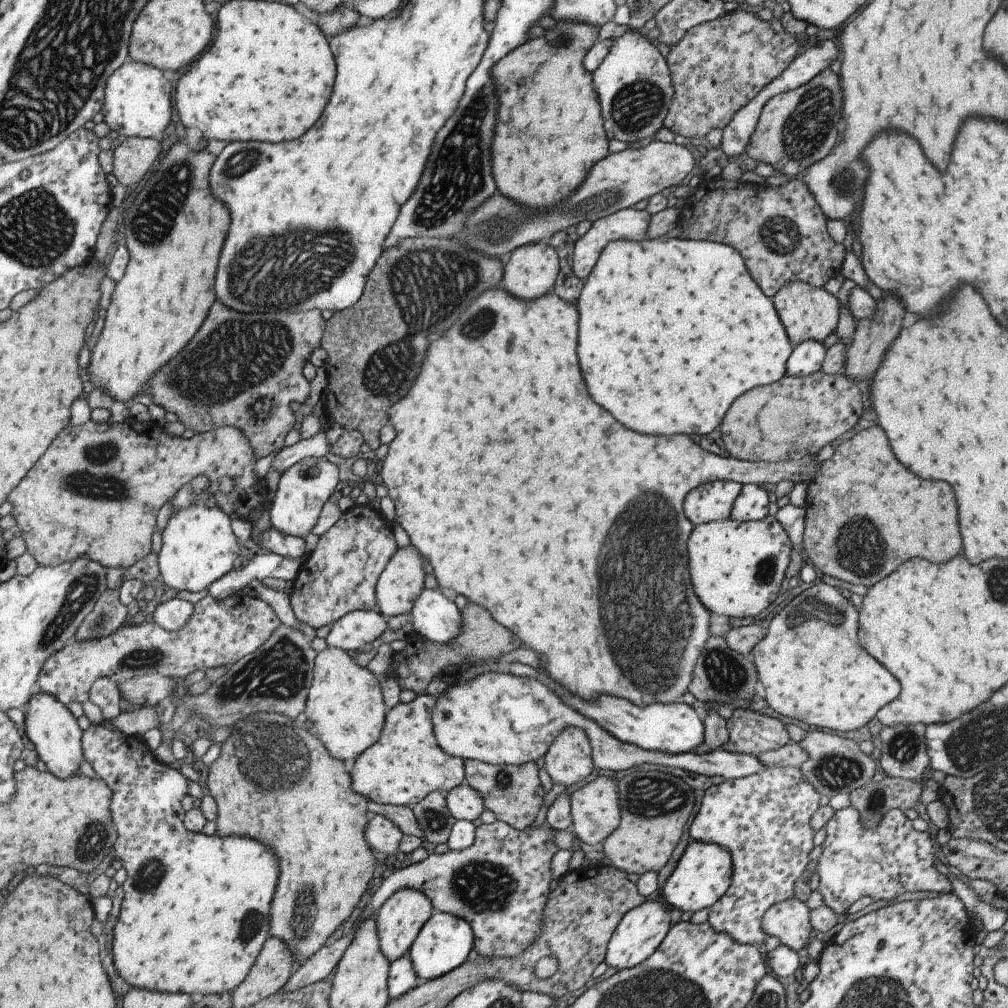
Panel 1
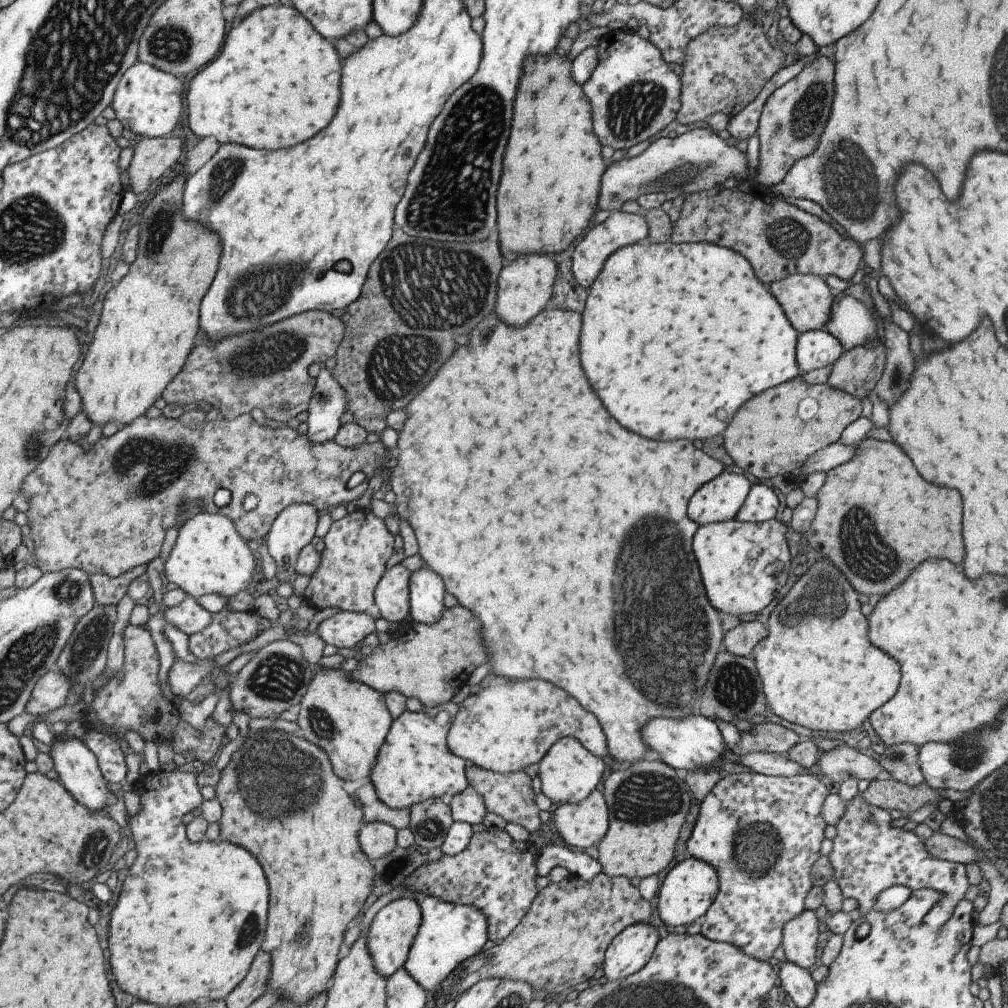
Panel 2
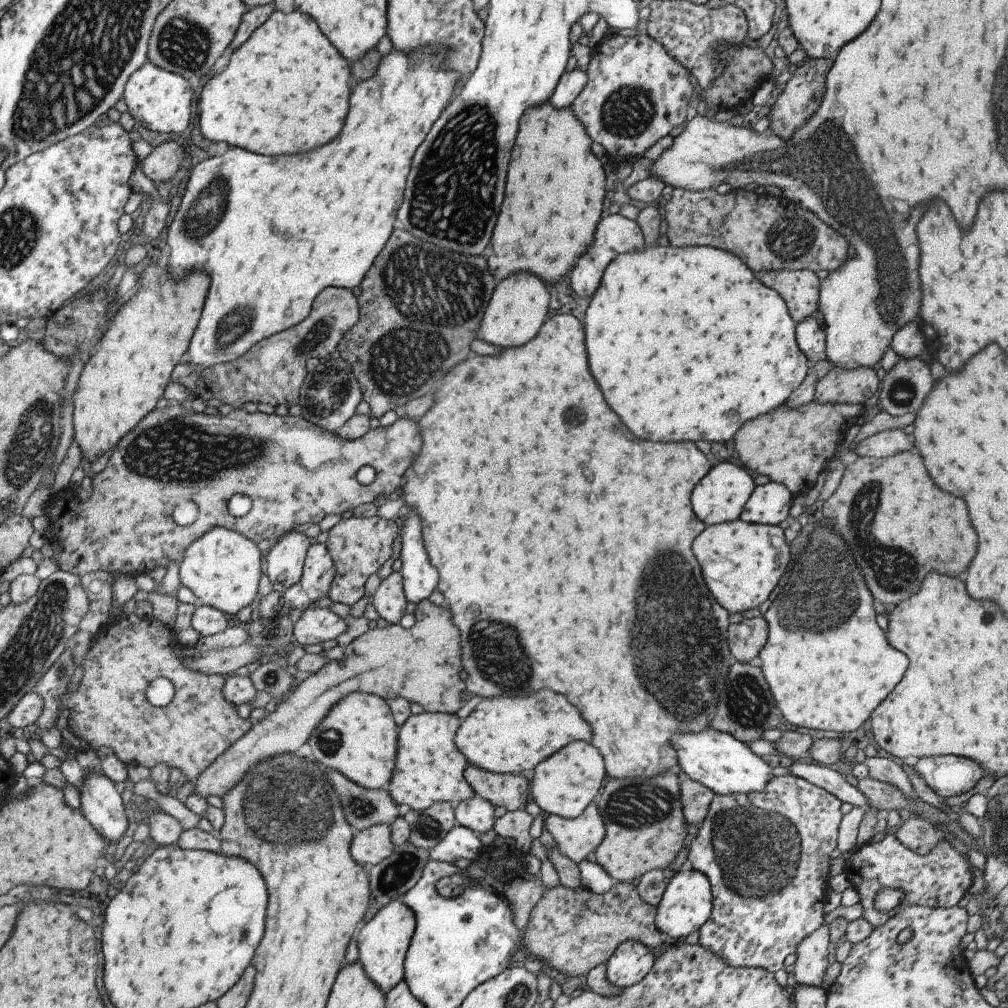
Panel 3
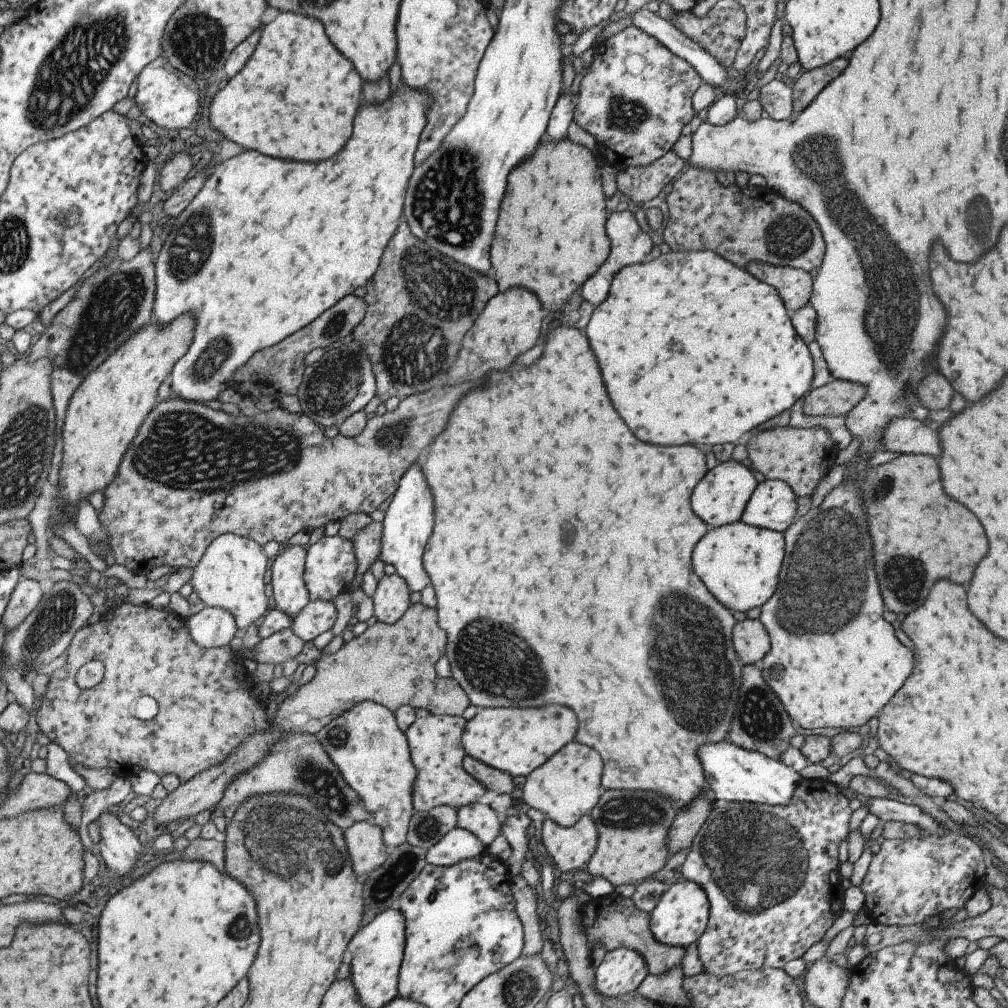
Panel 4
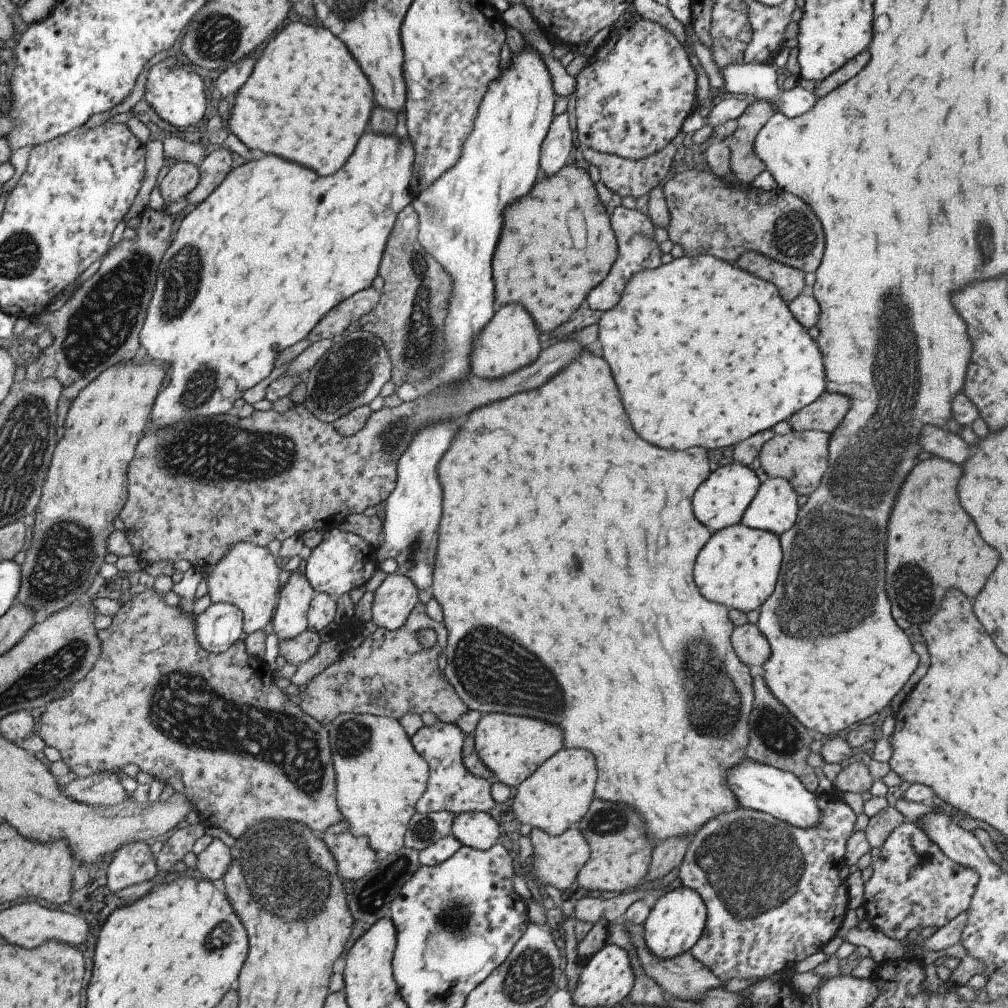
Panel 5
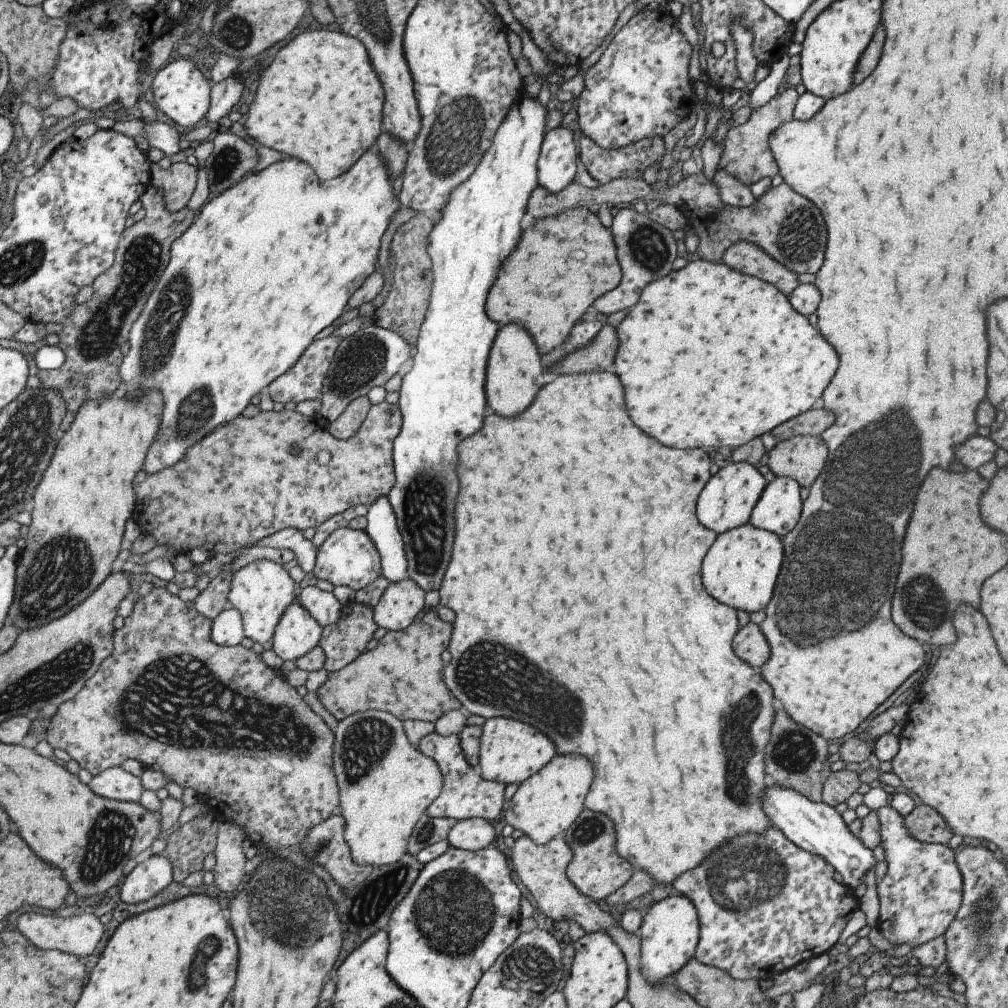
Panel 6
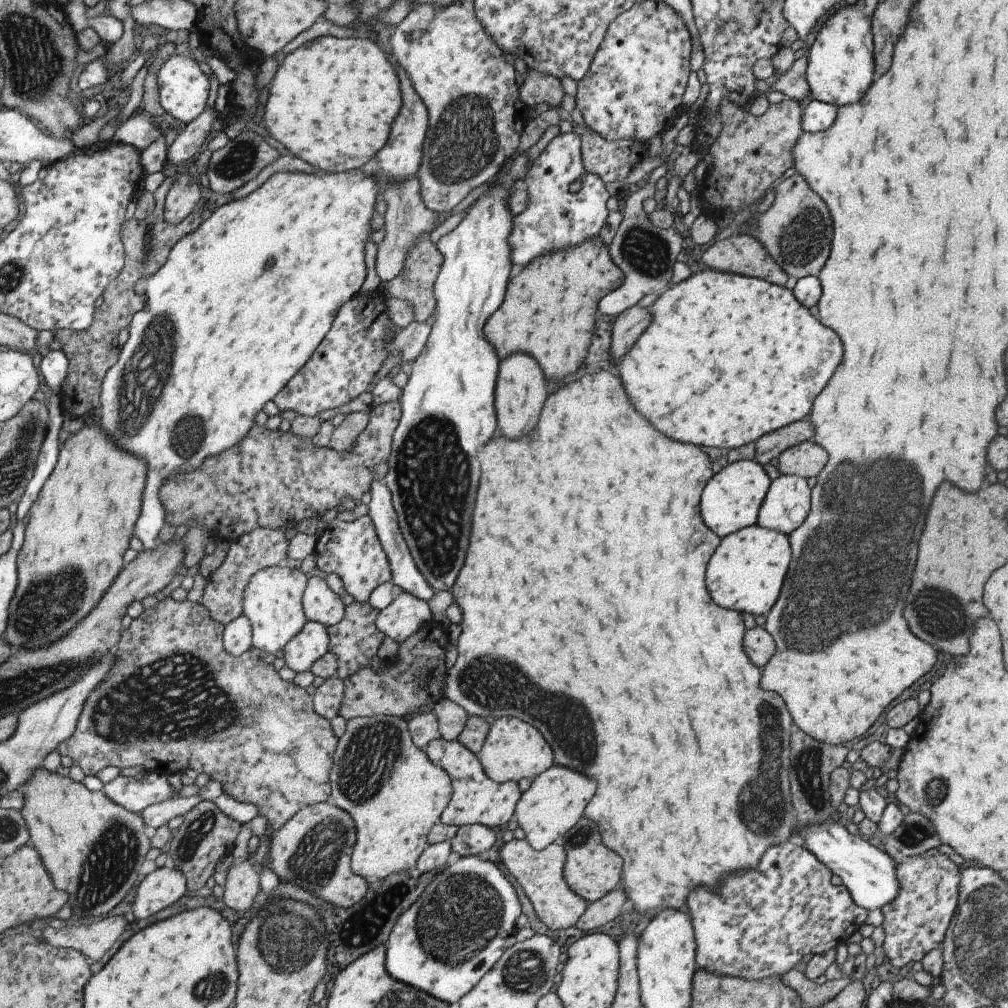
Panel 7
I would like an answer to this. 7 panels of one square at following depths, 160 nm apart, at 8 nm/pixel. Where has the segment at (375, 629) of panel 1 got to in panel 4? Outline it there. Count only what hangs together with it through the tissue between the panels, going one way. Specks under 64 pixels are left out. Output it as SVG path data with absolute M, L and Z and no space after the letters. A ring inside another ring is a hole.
M315 599L309 601L301 608L299 614L292 618L290 629L303 642L309 642L315 636L330 630L335 622L335 615L335 607L331 600Z

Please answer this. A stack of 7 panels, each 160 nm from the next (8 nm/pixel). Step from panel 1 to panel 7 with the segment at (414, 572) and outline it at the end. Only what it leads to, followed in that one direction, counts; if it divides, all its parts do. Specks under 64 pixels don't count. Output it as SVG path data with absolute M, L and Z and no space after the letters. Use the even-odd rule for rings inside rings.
M395 590L391 602L376 614L374 625L396 643L402 643L427 621L432 621L427 603L408 592Z

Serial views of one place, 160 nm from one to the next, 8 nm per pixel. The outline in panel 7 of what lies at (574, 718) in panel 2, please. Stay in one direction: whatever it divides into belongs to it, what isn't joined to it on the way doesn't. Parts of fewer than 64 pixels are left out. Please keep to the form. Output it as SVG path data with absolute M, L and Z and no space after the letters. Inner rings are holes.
M499 717L488 726L482 747L477 754L483 774L496 783L515 781L521 778L534 779L553 764L551 748L543 736L530 724L515 717Z

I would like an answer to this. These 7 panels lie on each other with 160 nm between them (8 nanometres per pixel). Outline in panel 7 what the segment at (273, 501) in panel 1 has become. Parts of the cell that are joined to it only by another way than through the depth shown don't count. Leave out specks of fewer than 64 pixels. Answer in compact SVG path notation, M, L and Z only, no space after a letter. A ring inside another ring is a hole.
M306 619L301 630L283 645L284 665L296 673L307 671L315 660L327 652L327 641L326 626Z

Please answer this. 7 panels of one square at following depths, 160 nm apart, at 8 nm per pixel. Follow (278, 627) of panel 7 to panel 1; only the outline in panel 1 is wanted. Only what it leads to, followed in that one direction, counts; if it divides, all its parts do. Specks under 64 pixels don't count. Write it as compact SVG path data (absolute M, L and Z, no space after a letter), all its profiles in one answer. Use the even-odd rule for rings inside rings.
M203 502L191 503L188 507L171 511L171 518L162 530L162 547L158 553L160 581L165 588L195 592L209 587L214 580L221 578L227 572L231 572L235 556L239 552L239 546L237 546L238 539L231 534L229 524L231 524L229 518L221 512L217 505L209 508Z

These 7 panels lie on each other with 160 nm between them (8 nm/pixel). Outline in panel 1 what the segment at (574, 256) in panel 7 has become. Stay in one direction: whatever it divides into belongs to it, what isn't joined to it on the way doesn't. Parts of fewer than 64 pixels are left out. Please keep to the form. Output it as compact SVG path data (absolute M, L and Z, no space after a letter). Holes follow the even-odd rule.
M559 19L541 36L523 41L490 68L499 100L491 172L503 196L529 206L551 206L569 196L587 170L609 154L599 102L591 88L591 76L582 65L585 53L597 42L599 29Z

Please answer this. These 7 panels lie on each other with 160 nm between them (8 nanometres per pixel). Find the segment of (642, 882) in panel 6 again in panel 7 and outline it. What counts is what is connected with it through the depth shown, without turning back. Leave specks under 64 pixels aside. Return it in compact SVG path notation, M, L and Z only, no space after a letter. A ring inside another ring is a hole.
M617 885L605 896L588 903L588 907L583 911L583 914L580 914L574 927L585 934L593 932L609 920L613 920L627 905L628 901L622 886Z

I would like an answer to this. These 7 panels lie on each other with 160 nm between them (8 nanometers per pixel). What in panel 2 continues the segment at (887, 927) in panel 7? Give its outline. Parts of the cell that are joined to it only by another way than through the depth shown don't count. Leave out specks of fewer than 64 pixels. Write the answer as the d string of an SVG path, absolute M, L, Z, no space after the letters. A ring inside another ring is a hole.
M856 794L845 803L845 810L834 824L835 837L827 858L833 868L833 881L840 890L842 898L855 898L861 915L869 912L875 904L877 895L887 887L902 885L910 891L931 889L942 897L936 912L948 915L967 890L965 865L941 861L931 856L924 847L924 839L913 831L891 826L889 811L868 805Z

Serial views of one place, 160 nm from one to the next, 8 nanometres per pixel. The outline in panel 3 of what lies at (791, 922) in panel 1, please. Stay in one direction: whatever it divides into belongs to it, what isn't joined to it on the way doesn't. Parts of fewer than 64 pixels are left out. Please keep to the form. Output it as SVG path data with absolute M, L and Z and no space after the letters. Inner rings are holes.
M821 923L794 948L793 976L797 984L820 987L827 962L828 928Z

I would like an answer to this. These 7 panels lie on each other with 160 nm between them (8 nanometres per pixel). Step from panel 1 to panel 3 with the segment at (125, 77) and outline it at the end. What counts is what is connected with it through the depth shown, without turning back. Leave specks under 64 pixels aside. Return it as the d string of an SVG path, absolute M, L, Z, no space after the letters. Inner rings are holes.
M145 63L135 74L131 75L122 96L132 118L145 128L158 134L179 134L185 130L191 118L191 98L193 92L182 76L162 69L155 63Z

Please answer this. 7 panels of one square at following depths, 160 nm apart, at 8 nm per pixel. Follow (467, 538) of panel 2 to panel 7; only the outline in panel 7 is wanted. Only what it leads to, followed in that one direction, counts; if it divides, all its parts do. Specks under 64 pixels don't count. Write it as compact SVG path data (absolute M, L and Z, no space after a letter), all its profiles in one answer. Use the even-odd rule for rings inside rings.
M595 372L563 384L547 396L535 430L519 440L493 436L483 444L483 448L479 448L477 460L481 474L471 512L467 556L449 590L461 611L461 631L454 647L457 650L455 663L444 676L442 696L458 704L469 716L482 719L487 716L494 719L515 717L535 726L551 746L557 764L597 780L595 796L587 804L583 817L597 824L603 844L623 858L623 872L620 874L623 882L619 885L626 894L628 905L642 915L652 910L650 914L653 916L664 908L685 910L687 892L693 886L705 884L717 888L717 878L721 874L731 870L731 875L734 875L753 868L767 847L791 838L796 817L790 803L785 764L789 756L789 735L795 726L779 694L759 690L759 670L741 650L741 638L746 631L741 614L715 606L703 584L705 564L719 544L719 538L707 530L705 524L701 526L697 510L701 488L714 475L712 462L697 445L673 442L635 414L617 376L611 372Z

